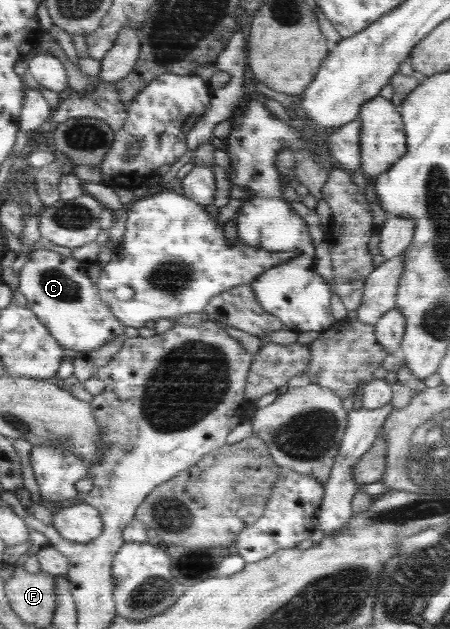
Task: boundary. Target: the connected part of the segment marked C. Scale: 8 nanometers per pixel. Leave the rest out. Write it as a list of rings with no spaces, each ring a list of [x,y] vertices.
[[[45,248],[33,249],[29,254],[30,258],[18,273],[19,292],[26,296],[35,314],[68,352],[75,355],[82,354],[83,351],[92,351],[92,349],[98,349],[100,345],[108,343],[112,337],[123,335],[126,324],[116,319],[110,307],[99,298],[99,289],[96,289],[96,285],[94,283],[90,285],[90,277],[86,271],[87,261],[65,257]]]

